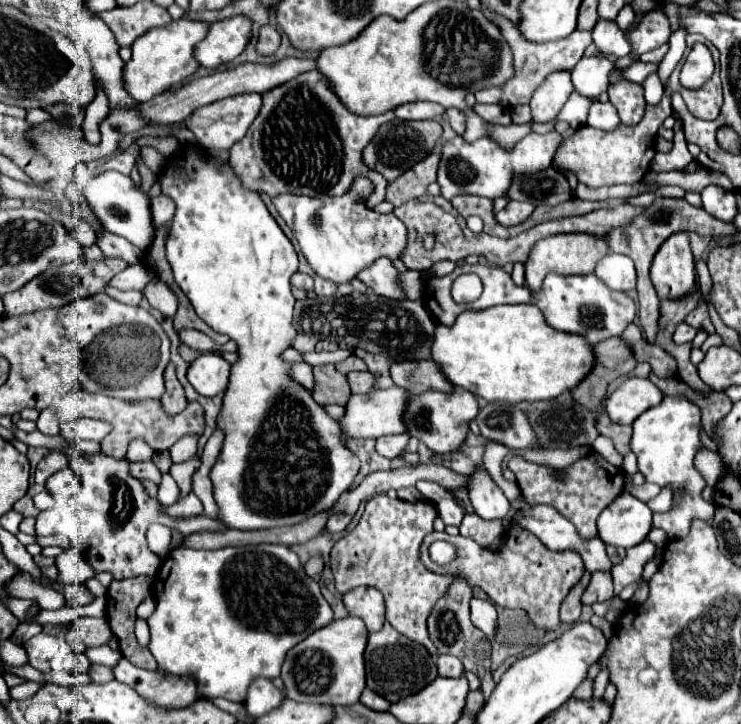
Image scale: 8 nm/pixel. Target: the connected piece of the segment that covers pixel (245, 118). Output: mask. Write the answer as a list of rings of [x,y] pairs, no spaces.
[[[256,92],[232,96],[228,100],[218,100],[216,104],[208,104],[208,106],[192,112],[192,116],[188,116],[188,120],[184,120],[184,126],[188,130],[192,130],[192,134],[196,138],[202,138],[206,148],[230,150],[232,144],[236,144],[238,140],[242,140],[246,136],[252,120],[260,112],[260,104],[262,104],[262,94],[256,94]]]

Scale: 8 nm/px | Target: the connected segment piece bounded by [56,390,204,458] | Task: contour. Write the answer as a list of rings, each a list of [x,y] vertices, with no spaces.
[[[74,390],[66,396],[64,404],[56,406],[56,414],[60,420],[74,420],[80,416],[104,420],[112,426],[112,432],[100,442],[102,454],[108,454],[112,458],[126,458],[128,444],[134,438],[144,440],[154,452],[170,450],[174,442],[178,442],[182,436],[202,436],[204,432],[204,408],[198,402],[188,402],[188,408],[176,416],[168,416],[160,404],[160,400],[142,400],[142,402],[126,402],[116,400],[104,394],[90,394],[84,390]]]

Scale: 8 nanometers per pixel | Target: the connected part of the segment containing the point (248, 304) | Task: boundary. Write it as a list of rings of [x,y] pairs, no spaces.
[[[180,146],[180,150],[176,152],[176,156],[172,160],[168,160],[164,172],[160,172],[158,178],[162,182],[162,192],[168,194],[176,202],[176,214],[174,214],[174,220],[172,220],[172,226],[170,226],[170,236],[168,236],[168,242],[166,242],[166,260],[168,260],[170,268],[172,268],[174,280],[182,288],[182,292],[188,296],[188,300],[194,306],[196,314],[212,330],[216,330],[218,334],[230,336],[230,340],[234,340],[236,346],[238,346],[238,350],[236,350],[238,352],[238,360],[236,360],[236,364],[232,364],[230,384],[228,384],[228,388],[224,392],[222,410],[220,410],[218,420],[216,420],[216,424],[220,424],[220,428],[224,428],[224,448],[220,450],[220,460],[216,460],[216,468],[212,468],[214,496],[216,496],[216,504],[220,508],[218,522],[222,522],[226,528],[234,528],[234,530],[264,530],[264,528],[300,524],[308,516],[314,516],[318,512],[330,510],[336,504],[336,500],[340,498],[340,494],[346,492],[346,490],[350,490],[356,474],[360,472],[360,460],[346,446],[344,436],[340,432],[340,424],[326,414],[324,406],[316,404],[316,400],[312,398],[312,394],[308,392],[308,388],[300,388],[300,384],[296,384],[296,380],[292,380],[292,364],[282,358],[282,352],[296,338],[296,330],[292,326],[292,310],[294,310],[296,298],[290,292],[290,276],[298,270],[298,254],[296,254],[292,242],[286,238],[286,234],[280,230],[280,226],[276,224],[276,220],[266,210],[260,194],[246,190],[240,184],[240,180],[234,176],[234,172],[232,172],[232,168],[228,164],[224,164],[224,166],[210,164],[200,154],[200,150],[192,152],[192,148]]]

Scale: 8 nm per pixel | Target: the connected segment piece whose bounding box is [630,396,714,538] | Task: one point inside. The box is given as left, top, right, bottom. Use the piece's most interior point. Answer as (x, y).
(666, 438)

